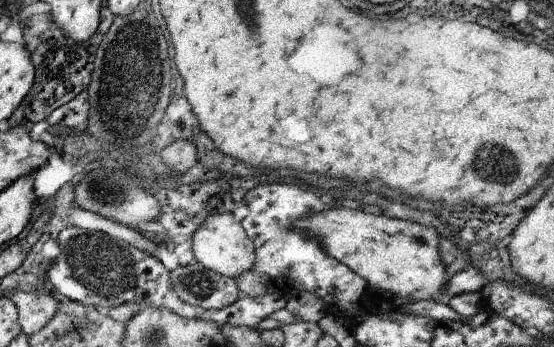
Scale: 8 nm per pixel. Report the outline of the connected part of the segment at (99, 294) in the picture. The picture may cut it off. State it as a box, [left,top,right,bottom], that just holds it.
[47,226,289,330]

